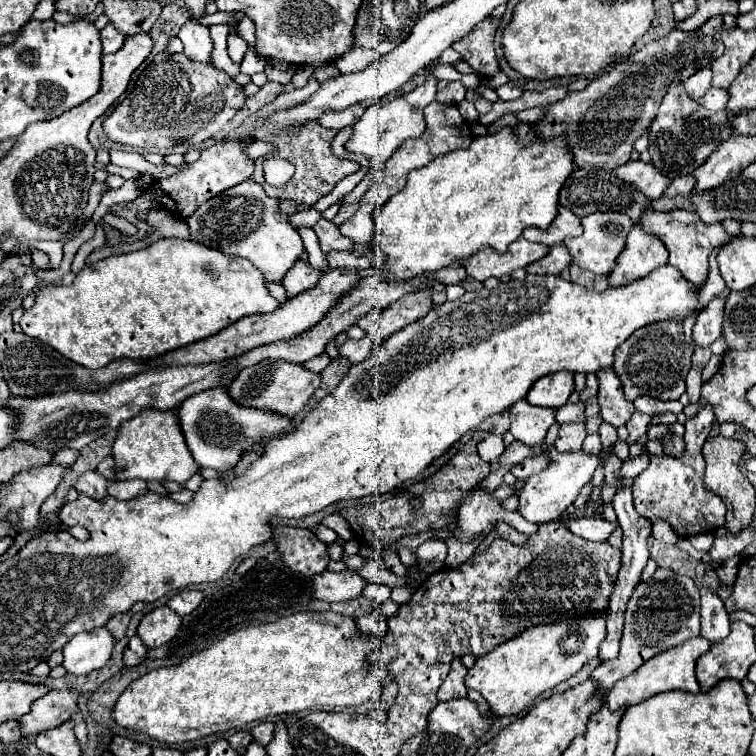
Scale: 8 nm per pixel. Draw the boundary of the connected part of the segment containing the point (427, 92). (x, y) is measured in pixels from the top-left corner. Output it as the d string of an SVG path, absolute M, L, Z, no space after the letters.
M429 76L427 82L423 86L419 86L419 88L415 88L413 92L407 92L401 98L395 98L395 100L385 102L385 104L369 106L365 110L365 114L355 122L353 134L347 140L345 148L349 152L355 152L355 154L365 154L367 158L375 158L377 156L379 162L385 162L401 146L403 140L419 138L425 132L427 124L425 124L423 108L435 100L435 92L437 92L435 78Z

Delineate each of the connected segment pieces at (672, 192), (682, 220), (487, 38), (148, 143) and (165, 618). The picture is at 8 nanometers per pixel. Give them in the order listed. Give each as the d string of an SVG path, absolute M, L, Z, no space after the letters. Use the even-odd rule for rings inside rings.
M687 174L681 180L673 180L669 188L665 190L665 196L677 196L677 194L689 194L695 188L695 176Z
M677 210L671 214L661 214L661 212L645 212L643 218L639 220L643 224L643 230L649 234L659 236L667 250L669 250L669 264L679 268L679 272L691 280L693 284L703 284L707 280L707 272L709 272L709 264L707 258L715 248L721 248L721 244L727 244L733 236L717 222L717 224L703 224L699 220L699 216L695 216L693 212L687 210Z
M487 18L481 24L477 24L465 38L453 44L453 50L457 50L461 58L481 78L491 78L501 70L493 48L493 36L499 24L501 24L501 18Z
M159 52L137 78L127 98L105 118L103 132L113 142L137 150L173 148L177 144L197 146L213 138L243 106L245 98L243 86L235 84L223 70L191 62L183 54Z
M161 606L143 616L137 628L137 636L143 640L147 648L157 648L177 636L179 624L181 624L179 614L171 612L167 606Z

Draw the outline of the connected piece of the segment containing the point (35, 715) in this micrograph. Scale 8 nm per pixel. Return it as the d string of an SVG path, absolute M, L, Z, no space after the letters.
M61 688L61 690L51 690L43 698L35 700L31 706L31 712L19 720L23 736L31 738L43 730L49 730L67 722L79 710L77 708L79 696L81 696L79 690Z

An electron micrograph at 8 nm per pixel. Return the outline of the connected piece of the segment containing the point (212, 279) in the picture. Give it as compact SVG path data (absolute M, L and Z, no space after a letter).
M161 238L145 250L109 256L85 266L69 286L39 290L33 308L23 314L19 324L27 336L43 340L75 364L103 368L117 358L149 360L163 356L163 352L209 338L243 316L273 312L277 306L279 302L269 294L263 274L249 260L227 256L193 240Z

